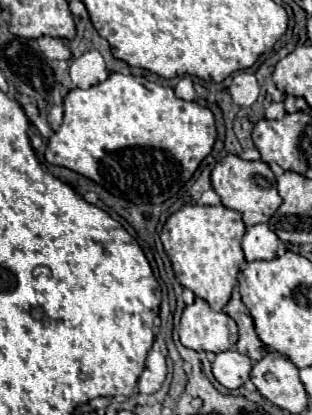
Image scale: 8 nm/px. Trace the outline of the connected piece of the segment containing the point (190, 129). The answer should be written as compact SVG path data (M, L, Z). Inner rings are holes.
M110 73L104 83L92 85L90 89L72 89L68 93L68 101L64 101L64 121L48 139L46 161L72 169L134 205L164 203L194 175L202 159L210 155L214 141L214 115L208 107L178 99L172 87L162 87L142 76Z

